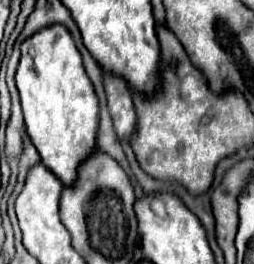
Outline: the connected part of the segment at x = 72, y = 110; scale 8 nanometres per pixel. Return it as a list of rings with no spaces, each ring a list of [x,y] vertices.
[[[52,25],[22,43],[22,59],[16,71],[26,133],[38,149],[42,163],[68,187],[78,179],[78,171],[90,155],[98,151],[100,105],[94,87],[84,71],[80,51],[62,25]]]

